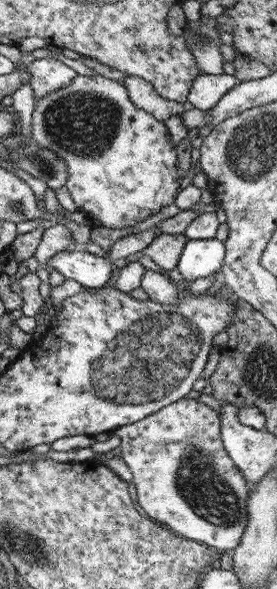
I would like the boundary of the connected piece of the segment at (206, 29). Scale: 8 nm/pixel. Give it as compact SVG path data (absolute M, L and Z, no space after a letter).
M202 16L183 29L186 49L192 53L198 69L203 74L224 74L224 56L220 52L220 23L212 16Z

